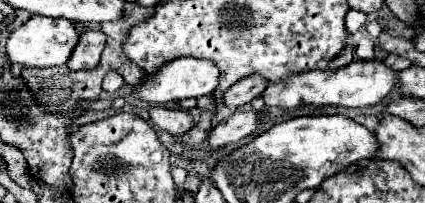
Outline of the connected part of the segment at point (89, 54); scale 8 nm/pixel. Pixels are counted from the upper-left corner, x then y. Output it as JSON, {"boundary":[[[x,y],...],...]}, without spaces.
{"boundary":[[[84,31],[70,61],[68,67],[74,71],[82,69],[96,69],[100,63],[102,49],[106,45],[106,35],[100,31]]]}

